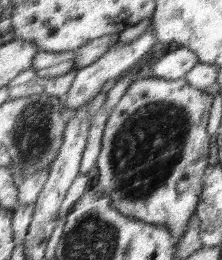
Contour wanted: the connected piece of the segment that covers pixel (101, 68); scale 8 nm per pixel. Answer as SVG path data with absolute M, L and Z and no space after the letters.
M151 28L142 36L138 38L136 42L132 42L132 44L123 44L120 42L117 46L114 46L106 56L102 56L98 62L94 62L90 66L84 67L82 70L78 70L78 75L76 75L76 79L74 79L74 85L72 85L72 89L64 98L63 107L66 109L80 109L88 104L90 101L94 99L94 96L98 96L100 92L102 92L102 88L106 86L106 83L110 82L112 78L120 78L120 76L124 76L127 71L132 70L142 58L144 58L144 54L148 54L154 46L156 46L157 37L154 31L154 28Z

